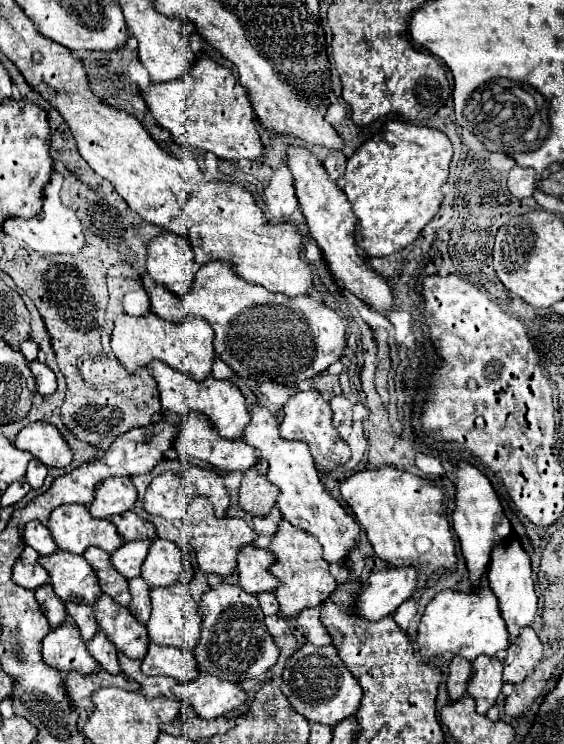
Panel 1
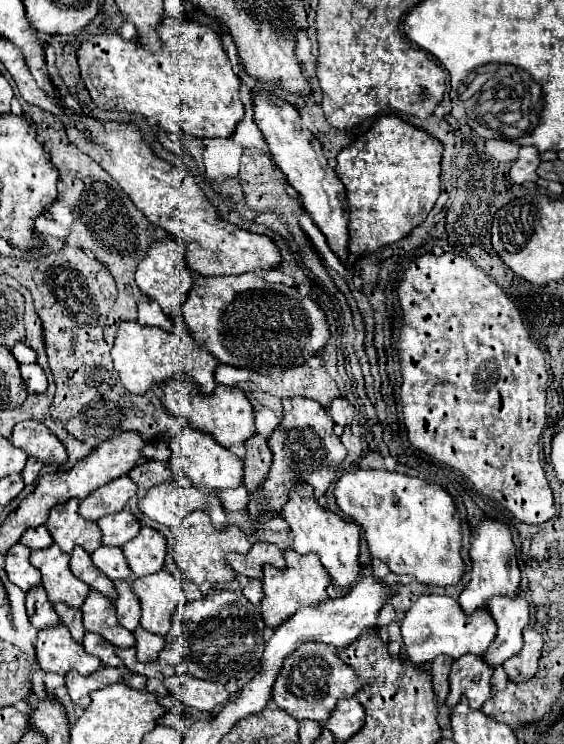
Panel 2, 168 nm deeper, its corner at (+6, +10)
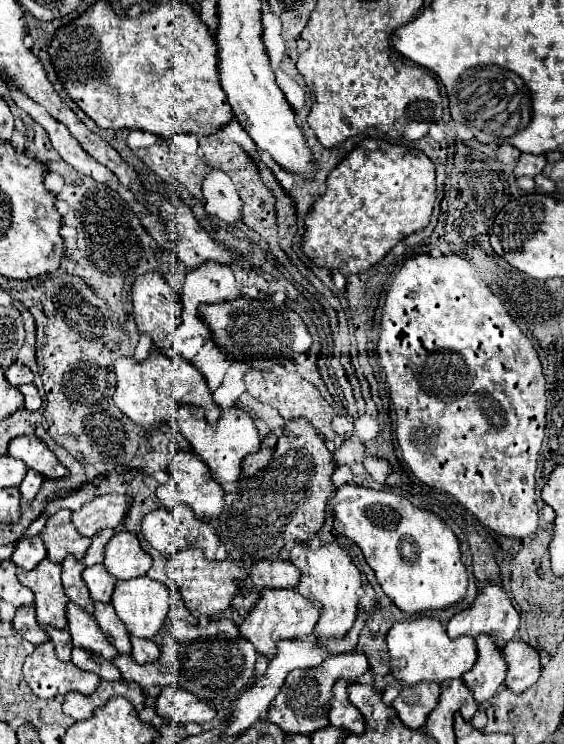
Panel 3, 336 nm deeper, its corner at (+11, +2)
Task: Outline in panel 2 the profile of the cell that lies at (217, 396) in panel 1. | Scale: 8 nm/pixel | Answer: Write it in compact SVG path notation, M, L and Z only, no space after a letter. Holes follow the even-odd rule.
M174 380L174 382L168 382L164 386L162 404L172 414L186 418L188 424L194 426L196 430L202 430L202 432L210 434L224 448L230 448L234 444L242 444L250 436L256 434L254 408L252 408L250 400L244 396L244 392L240 388L236 388L236 386L222 386L222 384L218 384L218 388L214 390L212 396L204 396L204 394L200 394L198 386L194 386L192 382L188 382L188 380Z

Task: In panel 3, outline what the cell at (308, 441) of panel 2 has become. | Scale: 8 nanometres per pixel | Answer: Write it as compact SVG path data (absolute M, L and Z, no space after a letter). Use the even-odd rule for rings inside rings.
M293 418L293 422L285 422L283 436L277 440L275 452L271 462L265 470L257 472L253 478L239 480L235 492L225 494L225 508L217 522L217 534L227 546L227 554L233 560L261 560L261 558L275 558L285 542L309 542L313 534L317 534L325 520L327 500L333 494L331 476L335 472L333 452L327 450L325 440L305 418Z

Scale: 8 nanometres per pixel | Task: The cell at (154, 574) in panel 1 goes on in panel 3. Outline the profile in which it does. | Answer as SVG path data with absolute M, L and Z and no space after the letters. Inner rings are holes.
M119 530L105 546L105 568L117 580L145 576L151 568L151 556L141 548L139 538L127 530Z

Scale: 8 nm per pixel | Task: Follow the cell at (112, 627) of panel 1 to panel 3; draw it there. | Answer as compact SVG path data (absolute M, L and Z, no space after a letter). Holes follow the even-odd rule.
M73 602L67 606L67 620L69 620L69 632L73 638L73 646L77 648L85 648L89 652L95 652L99 656L103 656L105 660L113 660L117 654L117 650L113 650L111 642L105 638L105 634L101 634L101 630L97 630L97 622L93 622L91 614L85 614L85 610L81 610L81 606L73 606Z

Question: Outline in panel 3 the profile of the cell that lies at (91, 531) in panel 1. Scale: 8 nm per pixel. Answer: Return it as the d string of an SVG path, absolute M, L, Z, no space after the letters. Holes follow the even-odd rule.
M59 510L53 514L39 536L47 546L47 558L57 564L63 562L65 554L73 554L77 560L83 560L87 548L91 546L91 538L85 538L75 530L71 510Z

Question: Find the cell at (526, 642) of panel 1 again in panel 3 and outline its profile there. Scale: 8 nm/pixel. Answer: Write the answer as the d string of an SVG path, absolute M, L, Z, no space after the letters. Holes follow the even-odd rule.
M515 638L505 646L505 660L509 664L505 686L509 690L521 694L537 682L541 664L539 664L539 652L531 644Z

